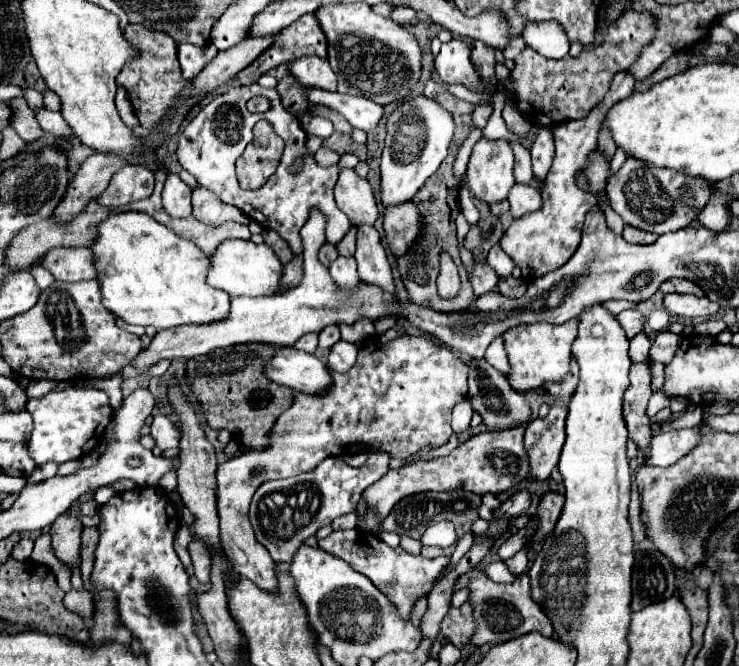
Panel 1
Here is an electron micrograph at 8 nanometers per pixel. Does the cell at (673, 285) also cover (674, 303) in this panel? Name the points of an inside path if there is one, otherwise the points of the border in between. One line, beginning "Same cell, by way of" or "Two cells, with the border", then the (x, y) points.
Two cells, with the border (665, 295), (670, 293), (692, 294), (698, 297), (703, 297), (704, 295)

